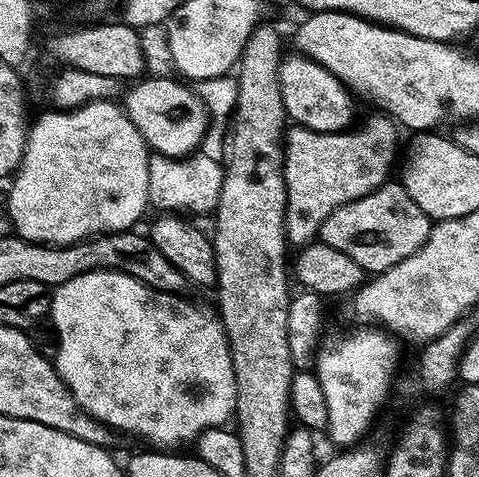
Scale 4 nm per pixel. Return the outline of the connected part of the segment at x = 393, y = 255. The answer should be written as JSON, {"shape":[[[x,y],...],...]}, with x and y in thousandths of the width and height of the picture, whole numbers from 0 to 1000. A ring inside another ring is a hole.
{"shape":[[[808,384],[693,442],[693,451],[676,459],[668,503],[685,518],[701,518],[701,526],[718,526],[727,543],[743,543],[743,551],[752,551],[766,574],[787,577],[877,526],[900,478],[900,455],[860,421],[846,392],[835,384]]]}

